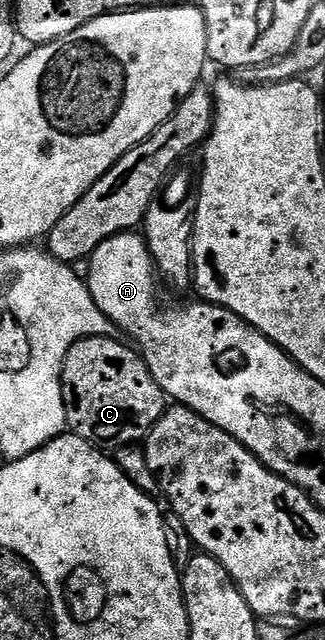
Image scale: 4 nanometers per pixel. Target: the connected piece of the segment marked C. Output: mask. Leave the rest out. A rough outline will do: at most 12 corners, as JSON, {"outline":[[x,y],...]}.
{"outline":[[90,336],[62,360],[67,425],[143,441],[168,407],[145,360]]}

